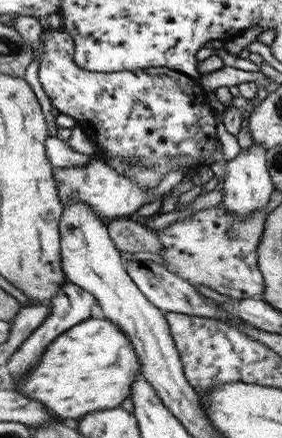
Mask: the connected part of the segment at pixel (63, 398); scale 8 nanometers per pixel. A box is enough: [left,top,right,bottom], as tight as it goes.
[16,317,140,420]

